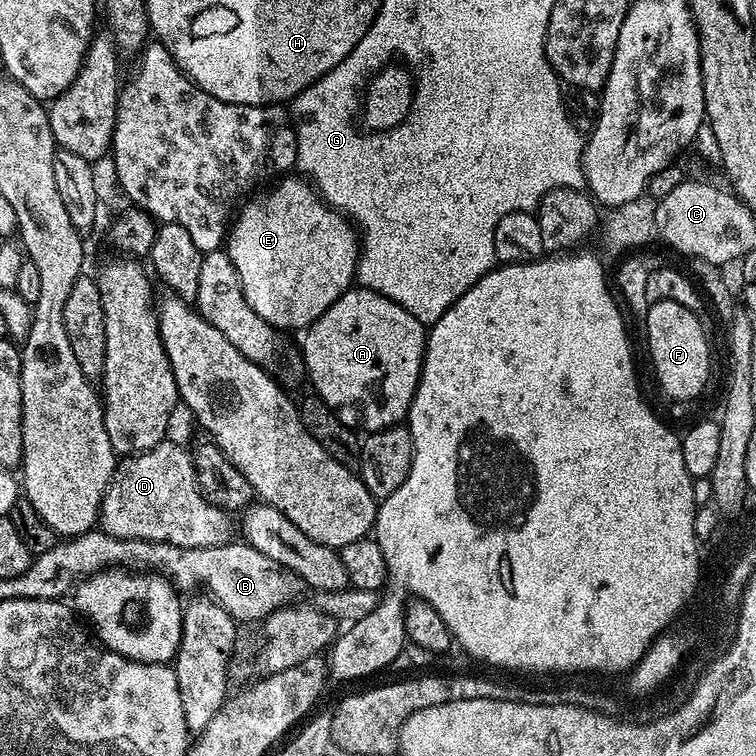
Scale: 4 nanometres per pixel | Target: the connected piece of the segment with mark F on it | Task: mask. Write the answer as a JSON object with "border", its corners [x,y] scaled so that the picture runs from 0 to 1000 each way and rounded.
{"border":[[[877,397],[858,402],[849,429],[857,443],[857,466],[862,470],[862,487],[874,516],[889,529],[918,528],[935,511],[937,496],[942,492],[942,460],[931,440],[933,425],[907,410],[907,405]]]}

